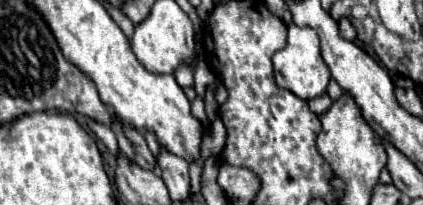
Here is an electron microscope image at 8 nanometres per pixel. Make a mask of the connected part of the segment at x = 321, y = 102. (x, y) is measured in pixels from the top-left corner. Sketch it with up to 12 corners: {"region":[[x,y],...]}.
{"region":[[329,94],[309,100],[309,110],[319,114],[331,106]]}

